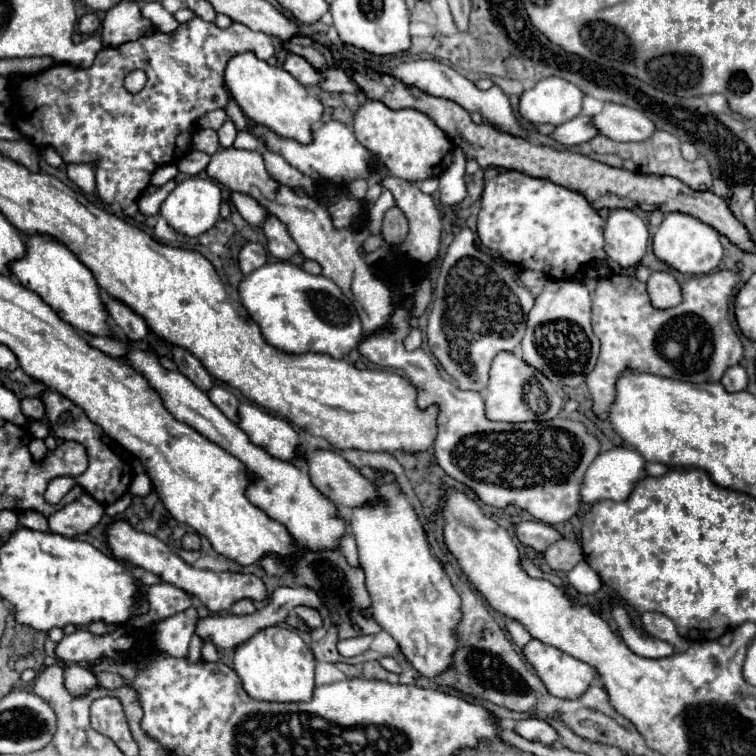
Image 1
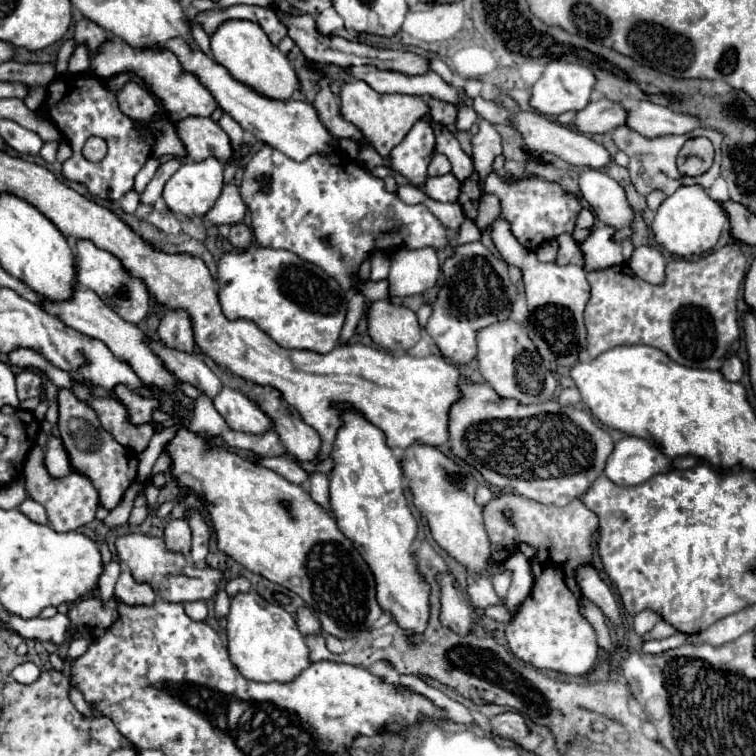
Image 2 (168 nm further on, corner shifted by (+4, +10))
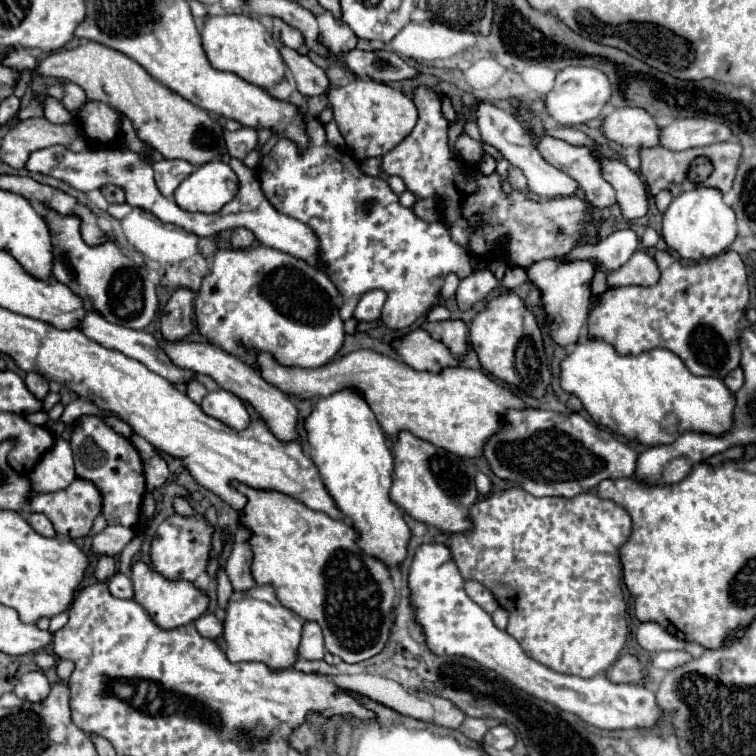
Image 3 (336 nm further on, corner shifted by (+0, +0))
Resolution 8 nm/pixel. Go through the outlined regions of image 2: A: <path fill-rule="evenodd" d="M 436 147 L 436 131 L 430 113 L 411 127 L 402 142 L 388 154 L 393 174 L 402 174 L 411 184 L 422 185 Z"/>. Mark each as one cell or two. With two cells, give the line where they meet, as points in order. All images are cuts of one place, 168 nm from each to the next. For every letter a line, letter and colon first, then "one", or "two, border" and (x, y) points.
A: one

